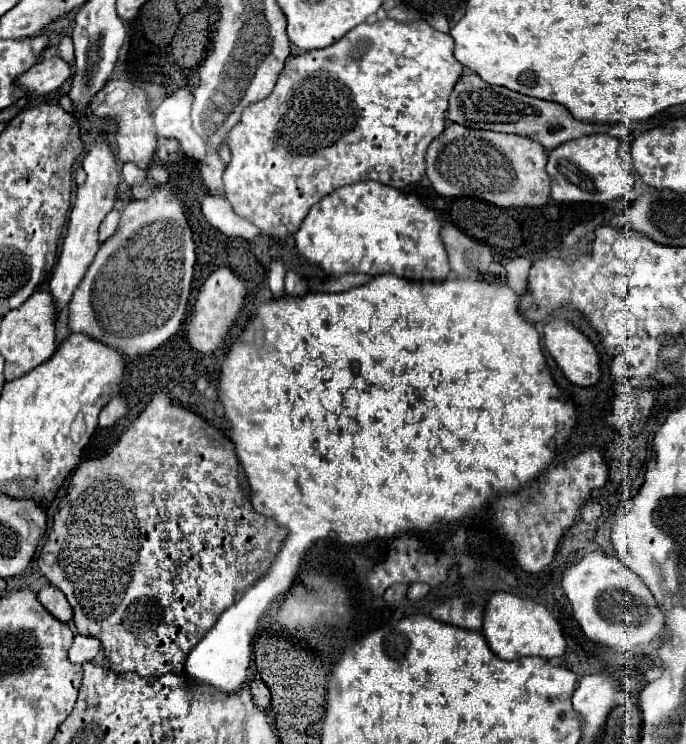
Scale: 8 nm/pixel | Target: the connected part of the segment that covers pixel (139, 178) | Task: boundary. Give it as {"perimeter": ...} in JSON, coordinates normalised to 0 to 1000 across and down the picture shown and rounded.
{"perimeter":[[[181,222],[178,224],[178,238],[181,238],[184,249],[192,251],[192,249],[204,249],[204,246],[213,243],[213,230],[207,230],[198,222]]]}

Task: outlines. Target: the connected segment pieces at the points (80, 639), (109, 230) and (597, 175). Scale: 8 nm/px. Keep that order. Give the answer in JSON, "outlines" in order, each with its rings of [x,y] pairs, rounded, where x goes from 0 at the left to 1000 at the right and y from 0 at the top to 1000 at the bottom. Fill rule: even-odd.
{"outlines":[[[[111,853],[108,856],[108,864],[102,870],[102,888],[105,891],[125,891],[125,888],[134,888],[146,875],[146,862],[137,859],[137,856],[125,856],[125,853]]],[[[163,281],[163,284],[152,292],[152,297],[149,297],[149,302],[146,302],[146,327],[152,327],[152,324],[169,310],[172,297],[175,297],[175,284],[172,284],[172,281]]],[[[883,179],[854,181],[825,190],[802,203],[796,233],[802,238],[802,265],[808,273],[883,273],[913,265],[924,251],[920,230],[907,224],[907,192]]]]}

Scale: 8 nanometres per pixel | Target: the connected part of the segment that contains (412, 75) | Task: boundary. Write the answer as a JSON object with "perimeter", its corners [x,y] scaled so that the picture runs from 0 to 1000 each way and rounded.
{"perimeter":[[[566,23],[557,28],[548,28],[542,34],[528,31],[528,36],[516,36],[516,42],[510,42],[510,47],[501,47],[493,58],[487,58],[469,69],[449,69],[443,74],[431,74],[431,77],[420,79],[397,128],[362,141],[353,152],[353,160],[338,171],[338,176],[329,184],[329,192],[338,200],[338,214],[327,233],[329,267],[338,273],[344,289],[362,294],[364,300],[370,300],[379,308],[382,319],[394,319],[399,324],[414,324],[420,316],[434,310],[440,294],[446,292],[449,281],[458,273],[464,273],[472,262],[481,262],[487,254],[493,254],[499,249],[542,241],[542,243],[551,243],[566,251],[589,254],[601,246],[609,246],[621,230],[621,216],[618,216],[621,200],[630,192],[630,187],[636,187],[647,176],[647,168],[650,168],[647,152],[653,147],[653,130],[656,130],[662,114],[668,112],[671,101],[673,101],[673,87],[662,77],[662,52],[656,47],[633,42],[621,28],[580,31]]]}

